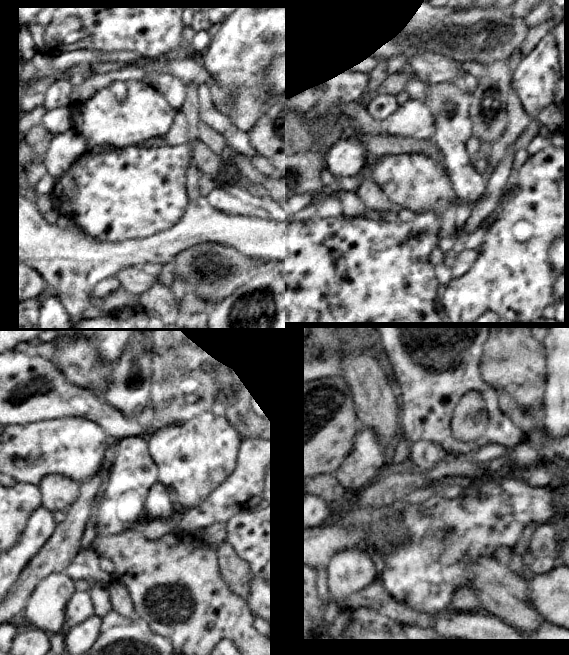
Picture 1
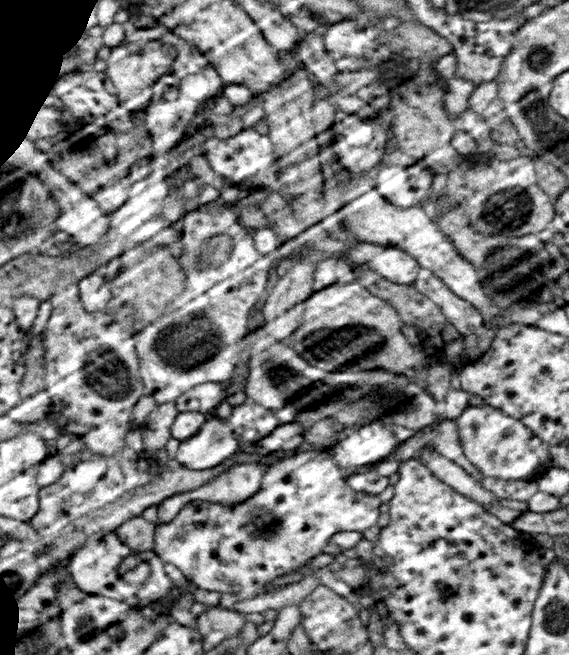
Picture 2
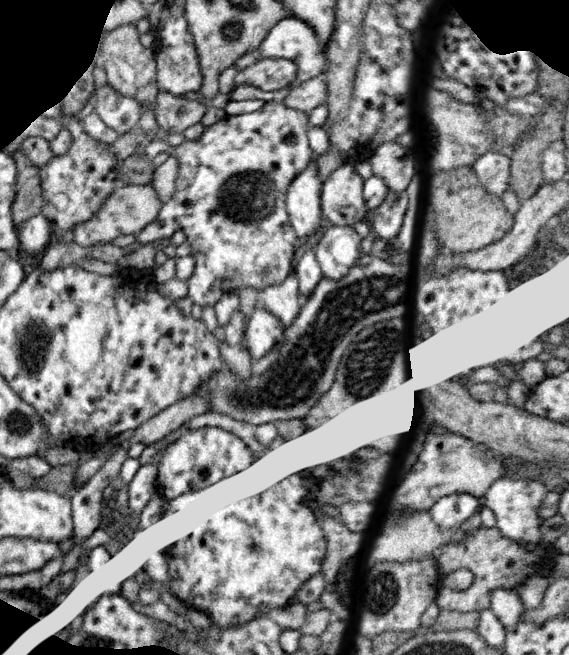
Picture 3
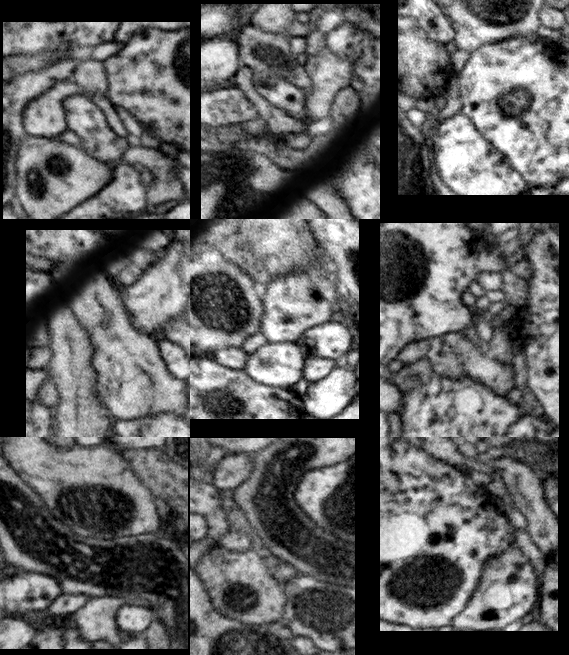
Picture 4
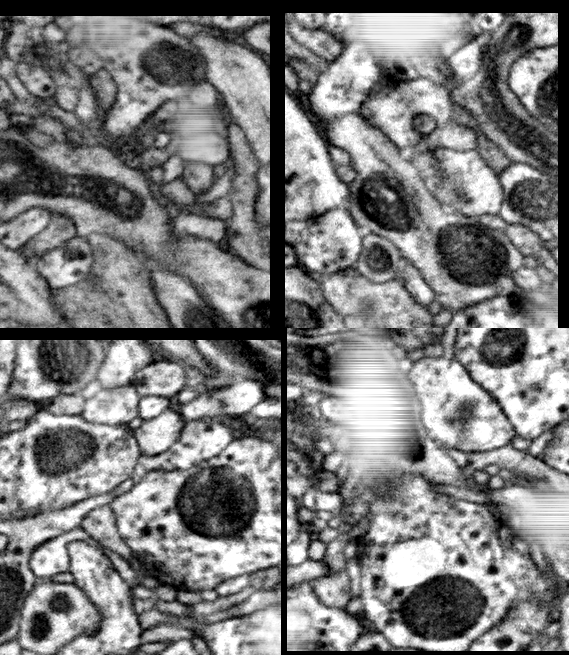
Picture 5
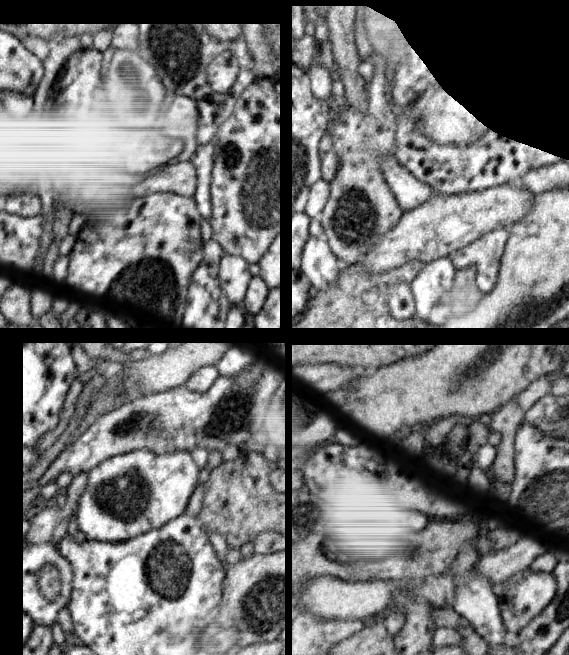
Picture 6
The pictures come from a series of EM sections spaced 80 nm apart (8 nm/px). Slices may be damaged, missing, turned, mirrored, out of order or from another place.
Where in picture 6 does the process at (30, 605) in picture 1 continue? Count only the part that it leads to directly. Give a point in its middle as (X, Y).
(233, 279)

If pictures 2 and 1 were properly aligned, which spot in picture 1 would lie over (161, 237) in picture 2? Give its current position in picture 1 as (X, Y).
(522, 399)

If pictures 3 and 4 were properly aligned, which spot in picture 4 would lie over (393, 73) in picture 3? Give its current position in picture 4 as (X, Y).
(190, 408)

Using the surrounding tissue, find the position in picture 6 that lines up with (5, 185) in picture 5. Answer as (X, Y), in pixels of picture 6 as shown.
(534, 271)

